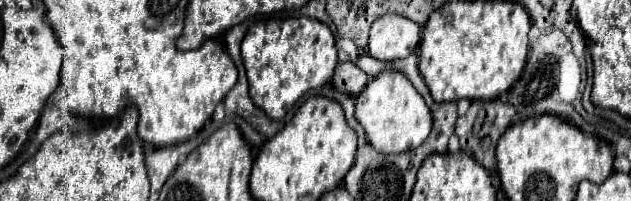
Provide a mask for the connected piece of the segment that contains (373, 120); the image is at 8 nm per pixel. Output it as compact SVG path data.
M382 71L356 97L356 121L364 127L366 139L378 153L402 153L422 145L432 129L432 113L422 95L398 71Z

